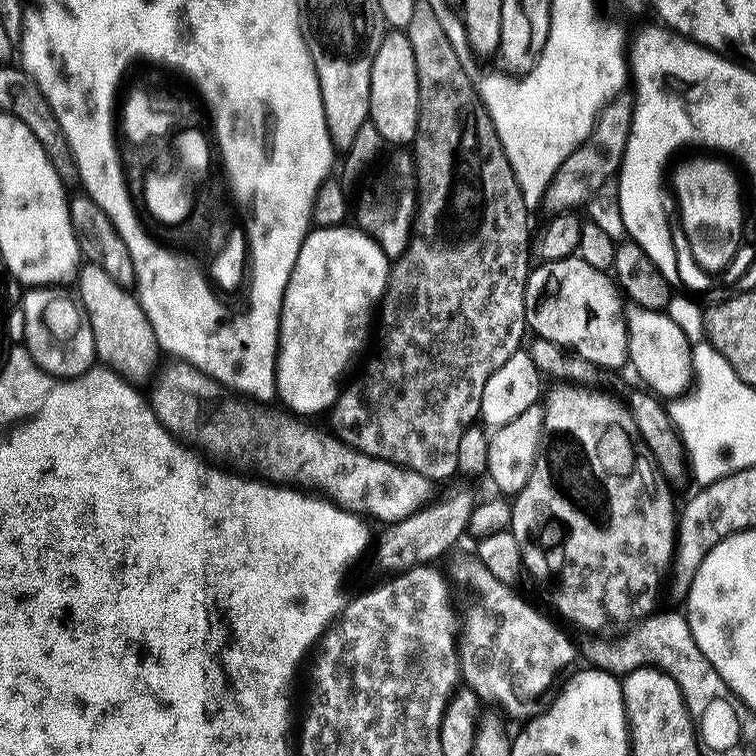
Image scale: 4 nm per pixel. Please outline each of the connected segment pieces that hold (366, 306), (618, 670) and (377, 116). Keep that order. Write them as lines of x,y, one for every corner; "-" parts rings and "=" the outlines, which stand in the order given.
313,227
304,237
290,282
284,291
276,353
276,396
289,413
300,418
312,418
308,416
315,412
327,413
335,404
338,395
336,383
340,375
347,370
352,355
368,340
368,327
371,324
373,327
374,313
388,286
389,267
389,257
367,234
355,227
=
660,612
655,614
645,615
644,619
633,623
632,628
624,637
620,636
600,636
604,634
596,634
593,640
588,640
582,644
582,656
585,656
587,663
593,668
600,668
603,672
611,672
613,676
620,678
629,672
633,672
636,668
642,668
645,666
651,666
653,668
659,668
660,671
665,672
670,678
674,678
674,682
680,688
680,693
684,696
684,702
702,702
704,710
708,708
714,708
712,714
720,714
718,720
726,720
726,724
699,724
695,725
696,735
699,743
704,746
710,746
716,742
716,736
722,736
722,738
728,738
728,734
734,736
734,730
720,730
720,734
716,734
716,726
734,726
734,714
728,706
728,702
720,700
722,696
720,694
730,694
733,692
732,687
726,683
722,678
722,674
718,674
718,670
714,670
714,666
710,662
710,658
706,658
706,654
702,654
702,650
698,646
698,642
694,642
694,634
690,630
687,619
683,615
680,616
676,612
=
389,31
378,46
378,54
374,54
374,66
370,70
370,122
378,130
381,141
396,144
392,146
408,146
416,139
419,113
414,50
410,50
407,31

